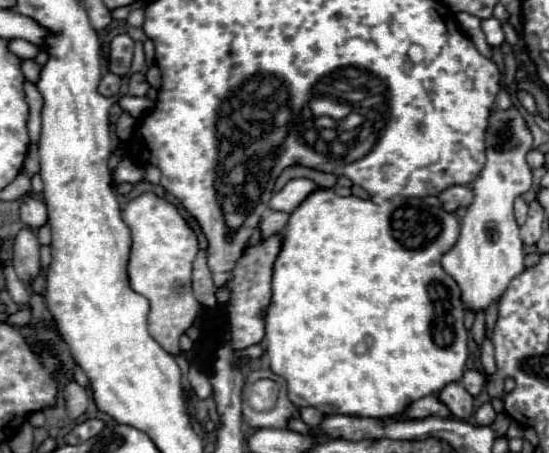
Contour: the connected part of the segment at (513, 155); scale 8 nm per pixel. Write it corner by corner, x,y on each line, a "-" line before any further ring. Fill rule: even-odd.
510,107
506,111
496,111
490,115
490,125
486,131
486,165
480,171
480,175
476,177
476,181
472,183
472,191
474,191
474,201
472,205
466,209
466,215
460,223
460,237
454,245
454,249
450,249
448,253
442,255
440,265
442,269
446,269
446,273
458,283
460,287
460,299
464,303
464,307
468,311
486,311
492,303
498,303
504,295
504,291
508,289
508,283
520,275
524,271
524,243
520,239
520,229
516,225
514,219
514,211
512,211
512,203
518,195
526,193
532,187
532,171
526,163
526,153
532,149
532,135
526,129
526,121
520,113
520,109

